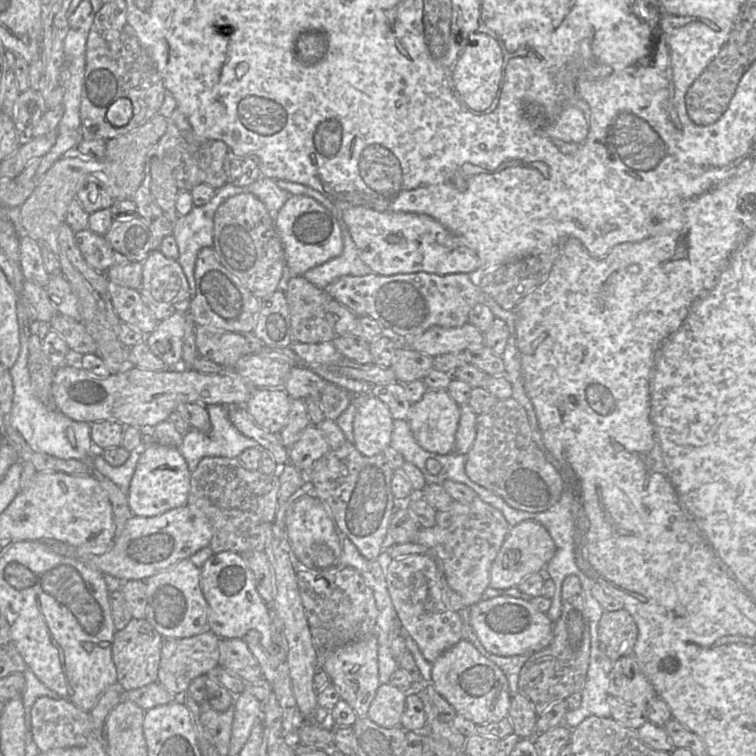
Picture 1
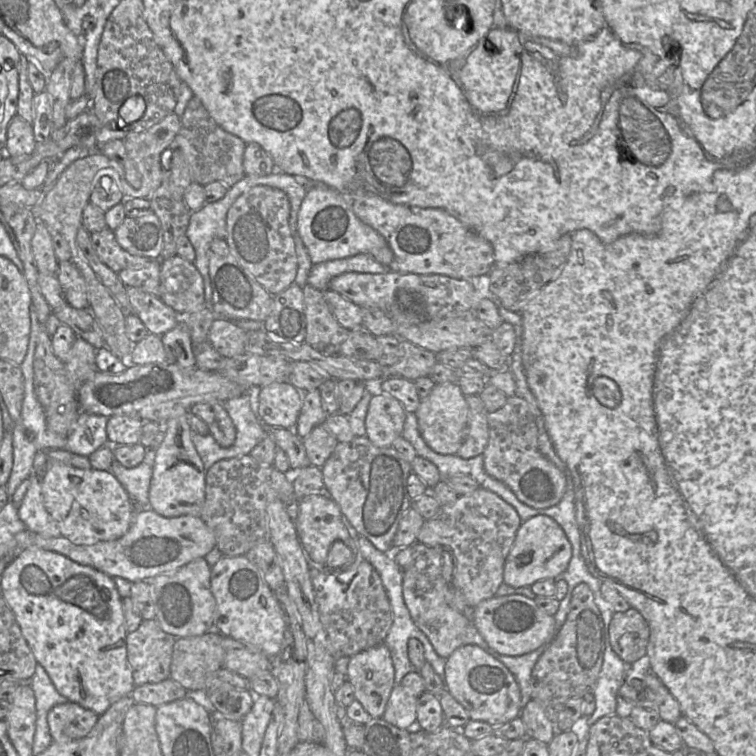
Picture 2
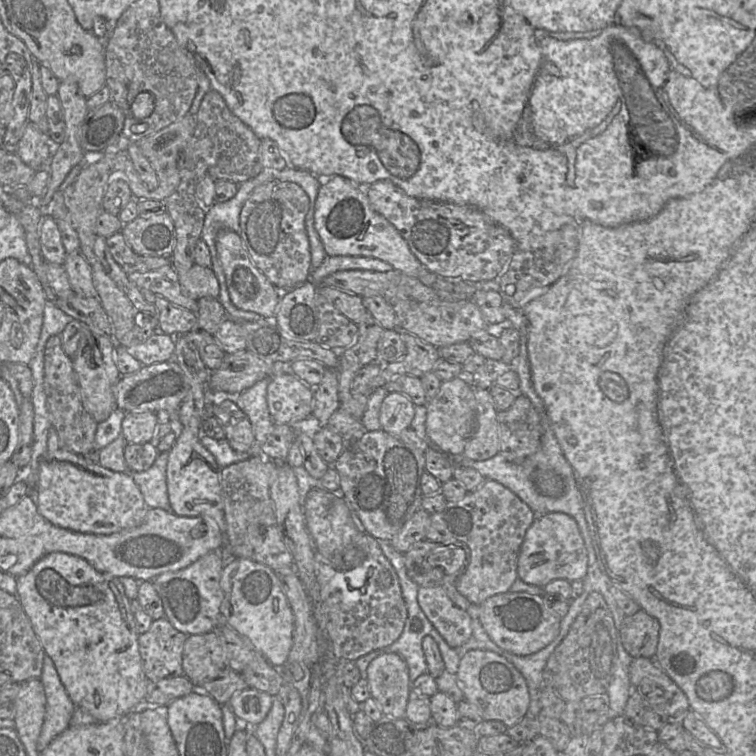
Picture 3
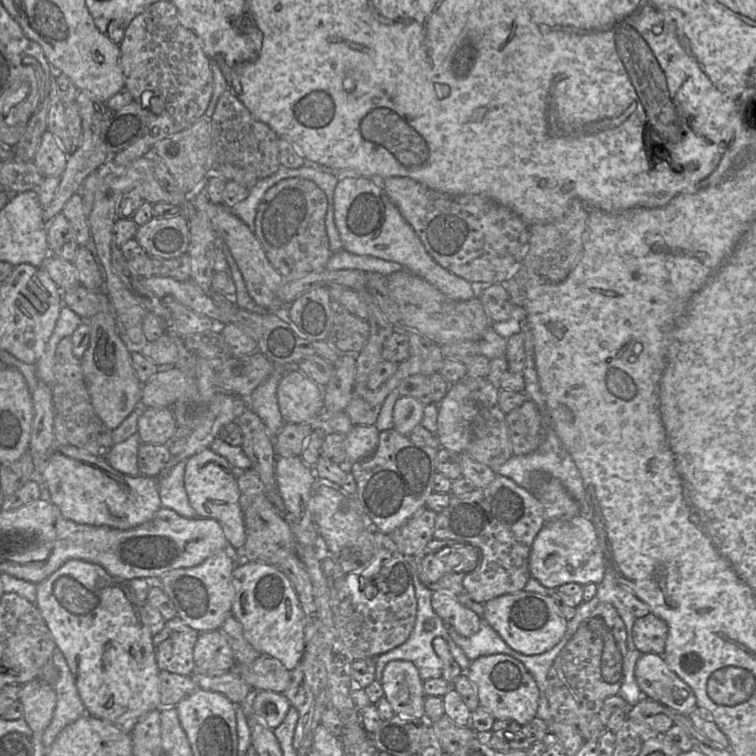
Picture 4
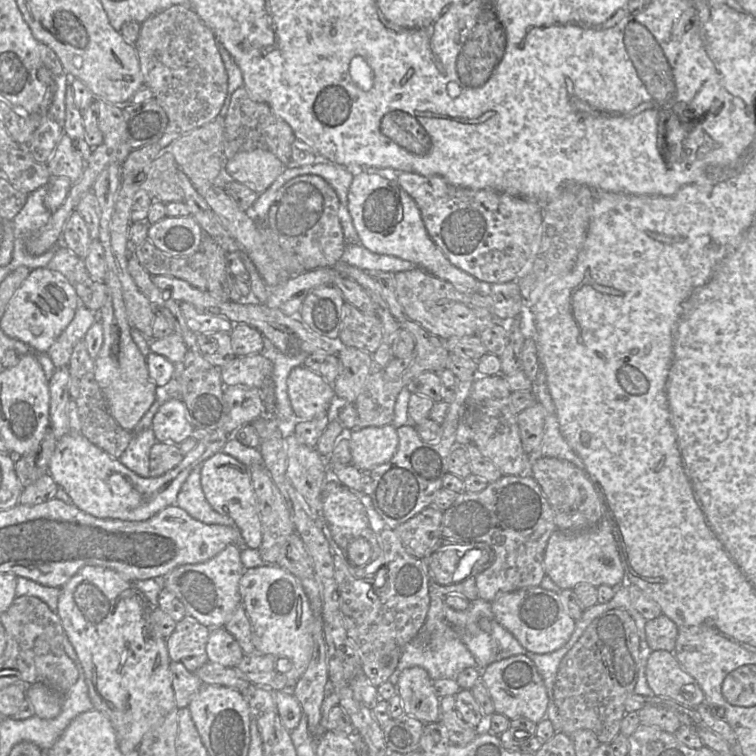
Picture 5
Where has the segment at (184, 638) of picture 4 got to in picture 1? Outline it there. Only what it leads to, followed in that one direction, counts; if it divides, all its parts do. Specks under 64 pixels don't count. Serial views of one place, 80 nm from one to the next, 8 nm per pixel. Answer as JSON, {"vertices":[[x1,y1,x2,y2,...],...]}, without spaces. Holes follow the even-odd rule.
{"vertices":[[132,619,125,628,116,631,112,643,112,658,117,673,117,684,123,692,156,683,165,638,146,619]]}

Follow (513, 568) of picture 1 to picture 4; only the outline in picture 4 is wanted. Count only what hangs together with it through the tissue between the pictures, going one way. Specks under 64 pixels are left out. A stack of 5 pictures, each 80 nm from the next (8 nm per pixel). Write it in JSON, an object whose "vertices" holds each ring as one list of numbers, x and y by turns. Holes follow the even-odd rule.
{"vertices":[[581,516,547,521,533,541,529,572,547,588,566,583,599,584,607,573,606,557,593,522]]}

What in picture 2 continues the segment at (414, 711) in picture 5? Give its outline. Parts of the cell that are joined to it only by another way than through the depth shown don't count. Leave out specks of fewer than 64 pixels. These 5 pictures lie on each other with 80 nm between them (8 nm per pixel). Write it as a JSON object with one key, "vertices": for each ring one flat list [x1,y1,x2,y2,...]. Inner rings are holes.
{"vertices":[[384,644,361,651,351,657,340,657,335,663,335,671,344,674,354,688,355,700,373,718,381,718,391,691,397,685,395,668,390,651]]}

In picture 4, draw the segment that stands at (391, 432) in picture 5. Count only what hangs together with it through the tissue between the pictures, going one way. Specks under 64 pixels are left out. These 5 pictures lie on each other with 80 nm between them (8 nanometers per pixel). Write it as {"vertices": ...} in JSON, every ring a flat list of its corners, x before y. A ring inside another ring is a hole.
{"vertices":[[354,426,345,435,345,449,349,467,373,454,377,448,380,431,372,426]]}

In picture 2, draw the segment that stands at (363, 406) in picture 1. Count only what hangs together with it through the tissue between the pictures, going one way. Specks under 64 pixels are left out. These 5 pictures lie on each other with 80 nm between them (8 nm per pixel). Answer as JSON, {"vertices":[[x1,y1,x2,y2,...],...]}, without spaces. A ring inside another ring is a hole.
{"vertices":[[388,394,373,395,365,417,365,436,376,447,389,447,401,437,407,413]]}

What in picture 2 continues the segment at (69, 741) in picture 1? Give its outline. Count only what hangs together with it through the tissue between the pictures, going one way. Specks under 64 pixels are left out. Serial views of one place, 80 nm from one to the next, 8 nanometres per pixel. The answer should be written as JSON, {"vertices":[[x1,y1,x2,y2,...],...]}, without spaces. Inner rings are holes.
{"vertices":[[71,701,55,705,47,714,52,742,80,739,88,734,97,720,94,712]]}

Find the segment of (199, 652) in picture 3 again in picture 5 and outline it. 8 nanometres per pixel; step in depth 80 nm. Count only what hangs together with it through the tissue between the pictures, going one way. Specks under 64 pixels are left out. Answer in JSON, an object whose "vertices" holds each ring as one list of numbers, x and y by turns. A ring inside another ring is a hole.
{"vertices":[[224,628,211,629,206,645,208,662,236,668,245,656,236,639]]}

